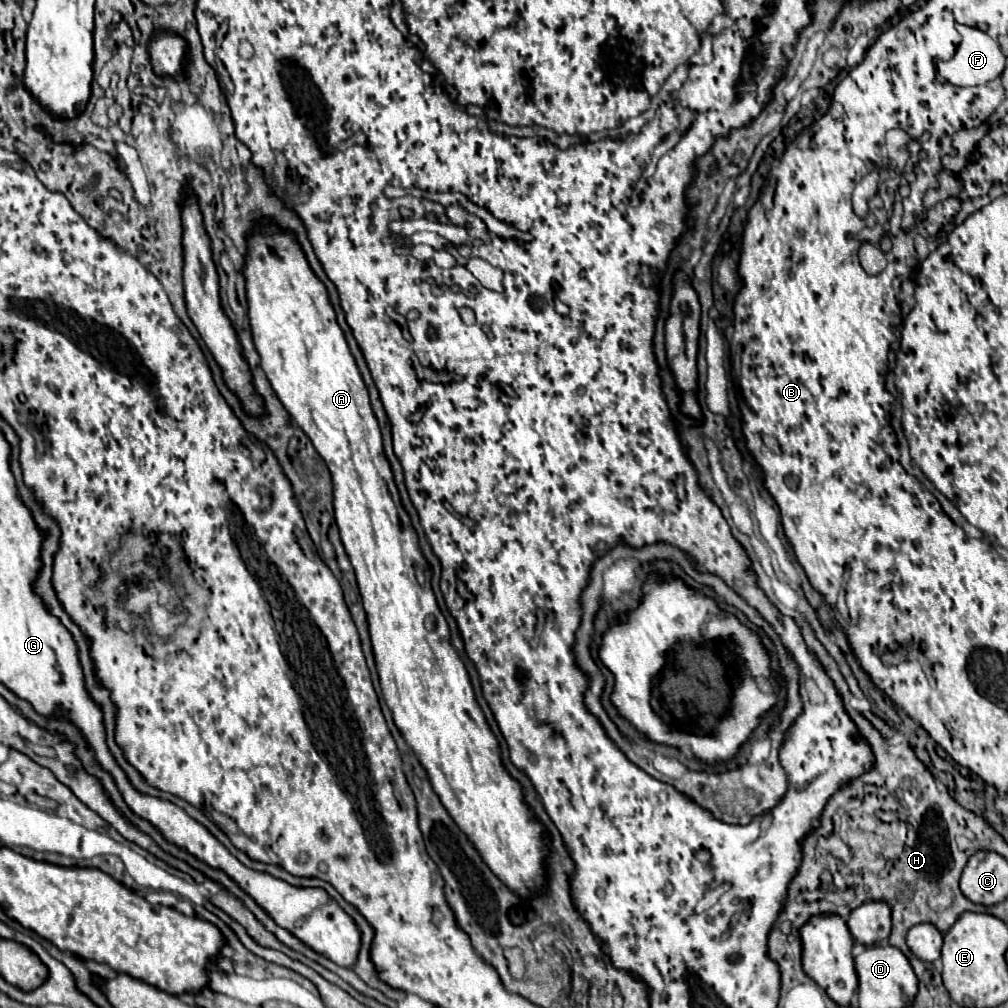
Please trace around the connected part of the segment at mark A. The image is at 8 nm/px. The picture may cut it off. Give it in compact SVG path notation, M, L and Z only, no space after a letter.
M265 228L263 234L259 232L253 232L251 238L249 238L249 254L247 254L247 260L245 260L245 278L247 278L247 302L249 302L249 320L251 320L251 332L253 332L253 342L255 342L255 348L261 356L261 368L265 370L273 390L277 392L279 400L283 402L285 410L297 420L297 424L301 426L301 430L309 436L309 440L313 442L315 450L319 452L319 456L325 460L329 472L331 472L331 478L333 478L333 508L335 508L335 522L339 526L339 534L341 534L341 540L343 540L343 546L345 546L345 552L355 568L355 578L357 578L357 586L359 586L359 592L361 592L361 600L363 600L363 608L365 608L365 614L367 614L367 624L369 624L369 636L371 636L371 646L373 646L373 656L375 656L375 666L377 666L377 674L379 674L379 682L381 682L381 692L383 692L383 698L393 714L393 720L395 720L395 726L401 730L403 738L407 740L407 744L413 748L413 752L417 754L419 762L423 764L423 768L427 770L429 774L429 780L431 780L431 786L433 790L439 794L443 806L447 808L447 812L451 814L451 818L457 822L457 826L467 834L467 838L473 842L473 846L481 852L483 860L489 864L489 868L499 876L499 880L503 884L507 884L515 894L519 896L529 896L533 894L535 890L539 890L545 882L545 868L543 868L543 862L545 862L545 856L547 856L547 840L543 836L543 828L539 822L535 822L533 814L529 812L529 808L525 806L523 802L523 790L521 790L521 784L517 780L513 780L507 770L503 768L501 764L501 754L499 754L499 742L497 738L493 736L491 728L487 726L485 722L485 716L481 712L481 708L477 706L475 702L475 694L473 694L473 686L469 682L469 676L467 676L467 670L463 666L463 662L459 660L459 656L455 654L451 642L449 642L449 628L447 628L447 622L445 622L445 616L441 614L439 606L437 606L437 600L435 600L435 594L431 590L431 570L427 568L427 584L421 586L415 578L415 570L413 570L413 564L419 564L419 566L427 566L427 560L423 558L421 554L421 548L419 548L419 538L417 538L417 532L411 524L411 518L407 514L407 510L403 508L401 504L401 498L399 498L399 490L395 486L395 478L393 478L393 472L391 472L391 466L389 466L389 460L385 458L385 452L383 452L383 438L381 438L381 430L379 430L379 424L377 424L377 418L373 414L373 408L371 408L371 402L369 402L369 394L367 394L367 388L365 388L365 382L357 370L357 364L349 352L349 346L347 346L347 340L343 336L343 330L339 328L337 320L335 320L335 312L333 312L333 306L329 302L329 296L327 296L327 288L323 286L323 282L311 272L303 252L299 250L293 234L283 234L279 232L277 228Z

